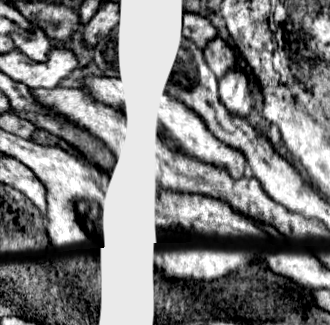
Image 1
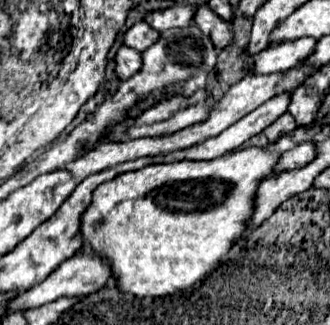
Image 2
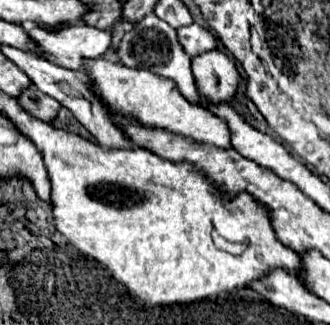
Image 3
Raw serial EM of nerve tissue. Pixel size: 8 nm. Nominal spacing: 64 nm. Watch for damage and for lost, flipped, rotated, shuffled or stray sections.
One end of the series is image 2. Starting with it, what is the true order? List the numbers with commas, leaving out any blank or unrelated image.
2, 1, 3

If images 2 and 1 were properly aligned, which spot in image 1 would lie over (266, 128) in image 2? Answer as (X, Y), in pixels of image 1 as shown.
(36, 133)

